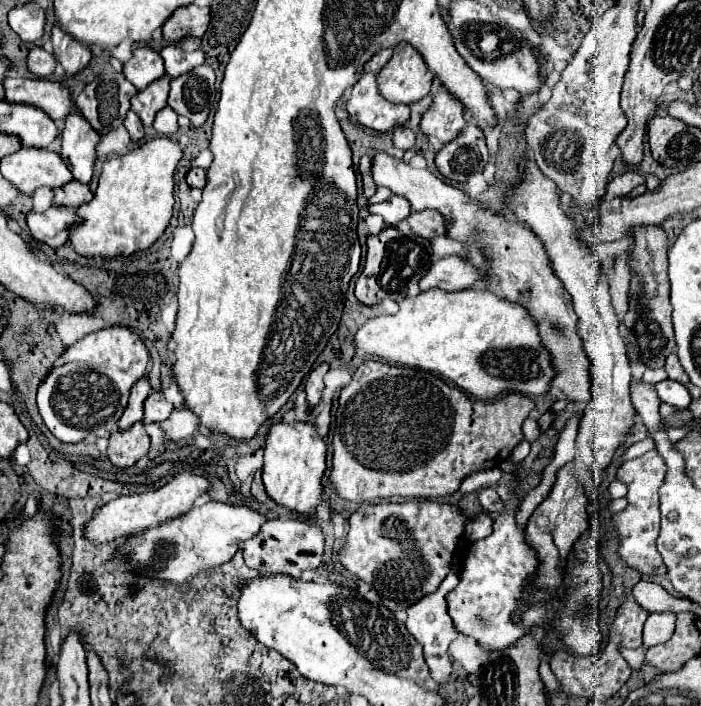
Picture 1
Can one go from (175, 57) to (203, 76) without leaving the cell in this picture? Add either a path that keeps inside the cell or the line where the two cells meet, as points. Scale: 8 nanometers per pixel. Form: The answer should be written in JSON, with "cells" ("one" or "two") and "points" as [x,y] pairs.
{"cells":"two","points":[[172,79],[180,78],[183,74],[188,74],[191,70],[197,69],[206,63]]}

